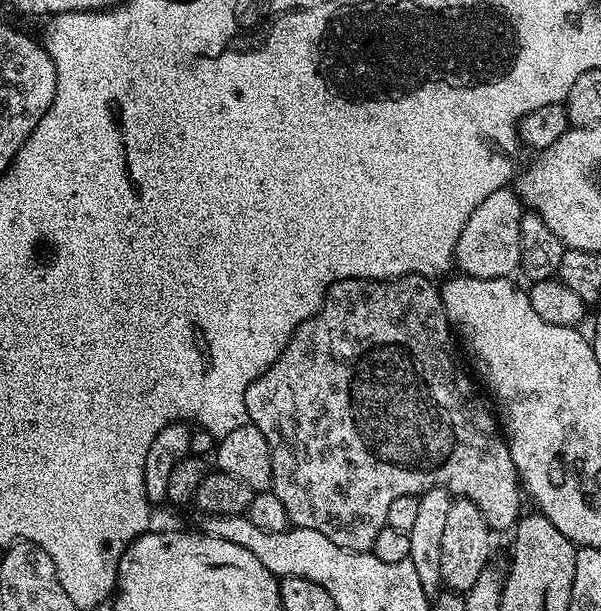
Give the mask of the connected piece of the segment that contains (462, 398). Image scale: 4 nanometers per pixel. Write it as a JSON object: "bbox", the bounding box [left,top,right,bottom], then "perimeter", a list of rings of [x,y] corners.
{"bbox":[245,275,523,552],"perimeter":[[[404,275],[394,279],[344,279],[325,295],[321,308],[307,321],[303,321],[295,329],[291,341],[283,349],[281,356],[260,375],[247,389],[245,404],[249,414],[248,422],[263,433],[271,453],[271,490],[283,507],[287,509],[290,524],[303,529],[315,529],[315,533],[323,533],[330,541],[335,541],[348,551],[372,552],[375,536],[383,529],[387,521],[387,509],[395,497],[404,495],[421,495],[432,487],[446,487],[450,495],[469,499],[483,513],[494,532],[508,532],[523,514],[521,499],[523,487],[517,478],[515,461],[509,452],[509,444],[494,412],[484,407],[473,392],[474,380],[465,376],[465,371],[457,367],[457,355],[453,352],[455,339],[451,334],[449,318],[443,309],[441,292],[438,284],[427,275]]]}

